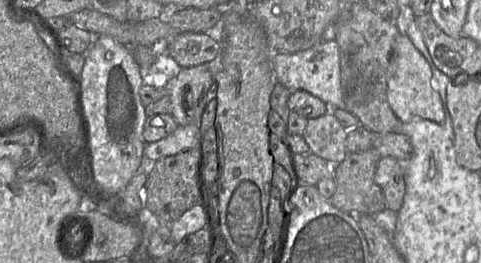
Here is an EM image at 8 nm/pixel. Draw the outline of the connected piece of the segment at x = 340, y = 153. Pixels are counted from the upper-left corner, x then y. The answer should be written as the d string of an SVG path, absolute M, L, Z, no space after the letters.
M331 111L323 116L308 119L302 136L310 148L310 152L331 165L341 163L348 155L347 130Z

